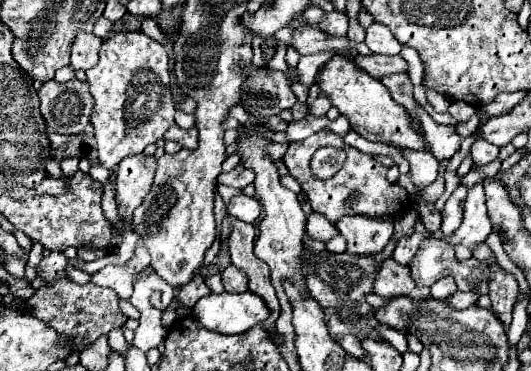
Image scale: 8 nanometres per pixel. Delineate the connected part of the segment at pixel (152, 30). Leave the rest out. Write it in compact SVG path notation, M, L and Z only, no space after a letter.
M149 18L143 19L141 29L145 34L160 44L167 42L167 38L160 32L159 28L156 27L156 23L153 20Z

